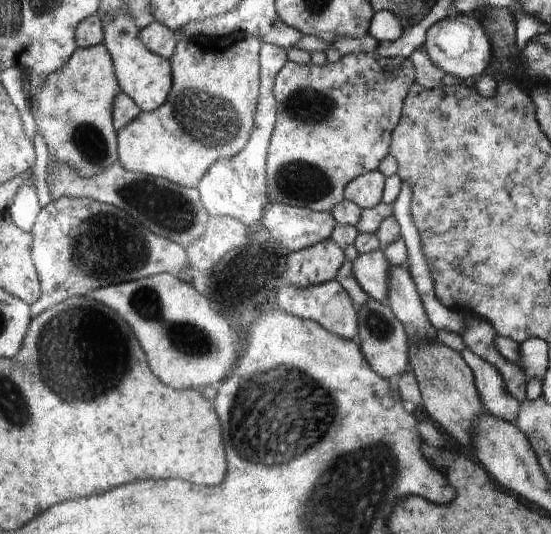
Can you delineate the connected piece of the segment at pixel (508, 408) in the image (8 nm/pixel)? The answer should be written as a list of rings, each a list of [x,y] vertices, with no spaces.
[[[465,348],[460,355],[474,373],[475,385],[487,413],[508,422],[515,419],[520,403],[509,393],[497,369],[472,353],[471,349]]]

